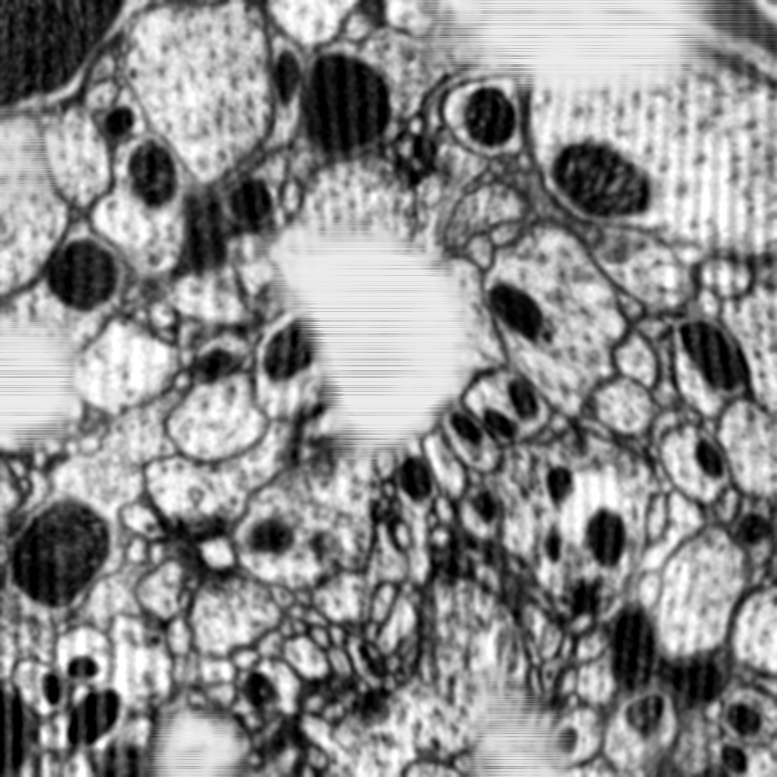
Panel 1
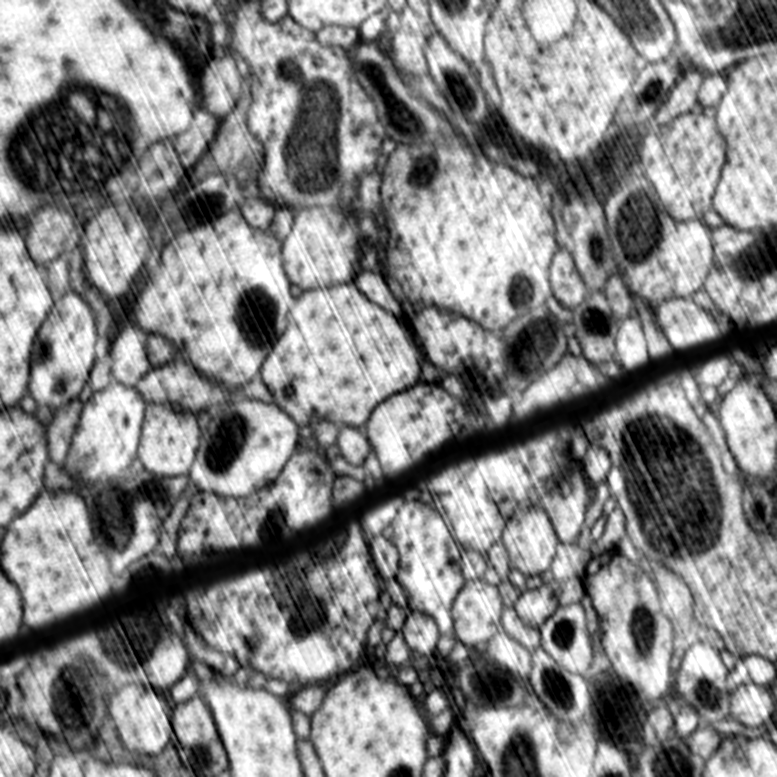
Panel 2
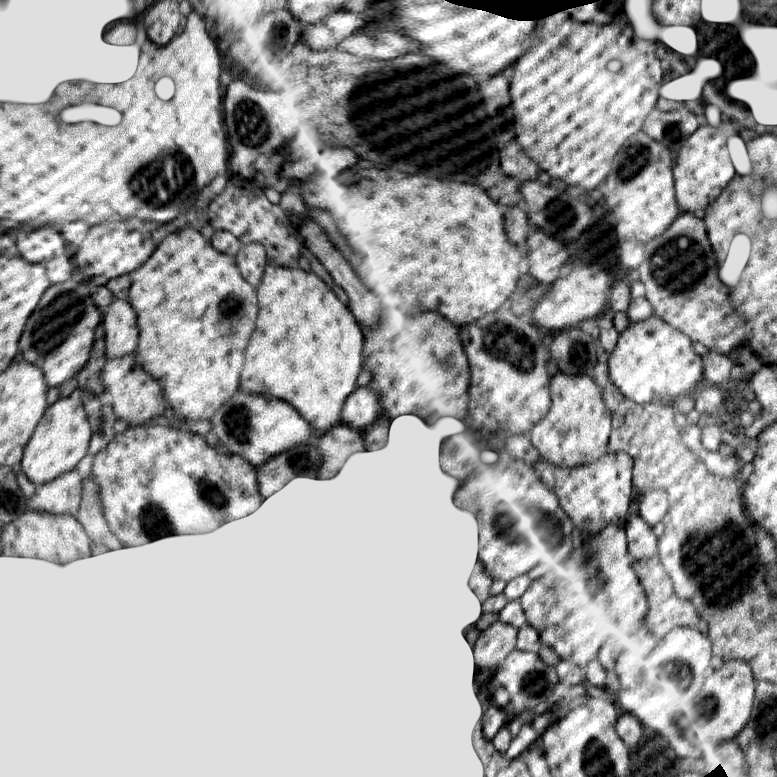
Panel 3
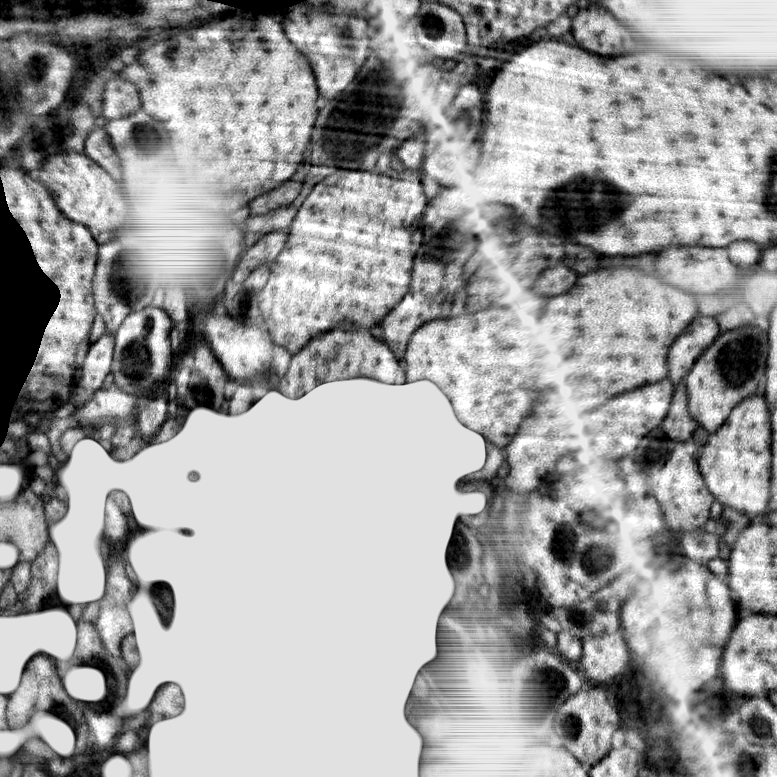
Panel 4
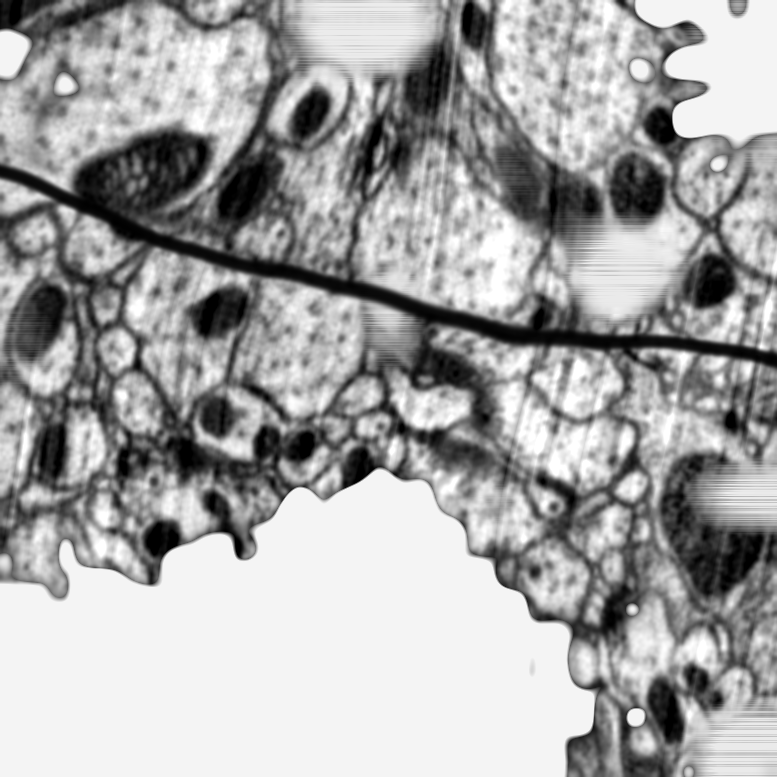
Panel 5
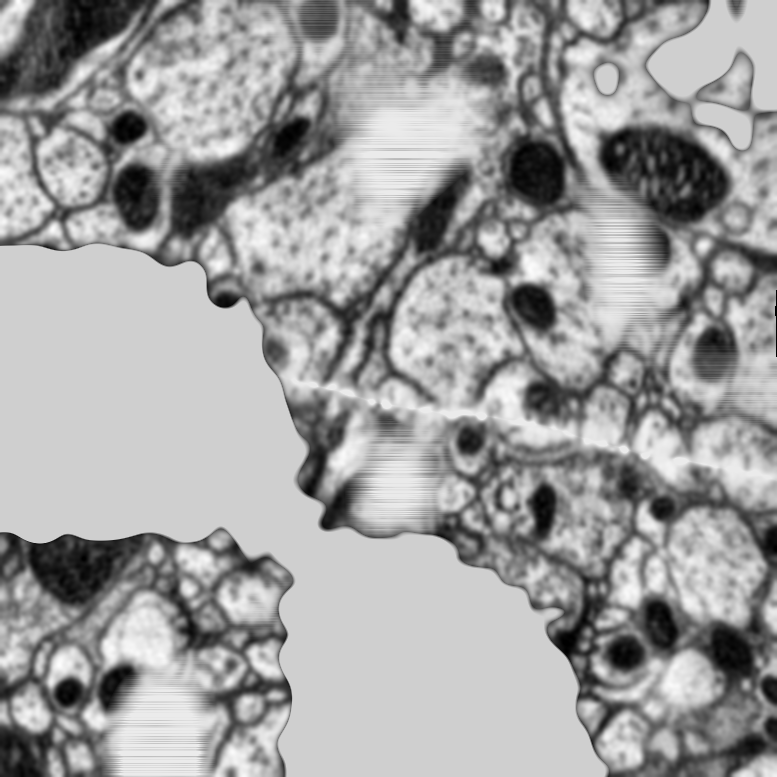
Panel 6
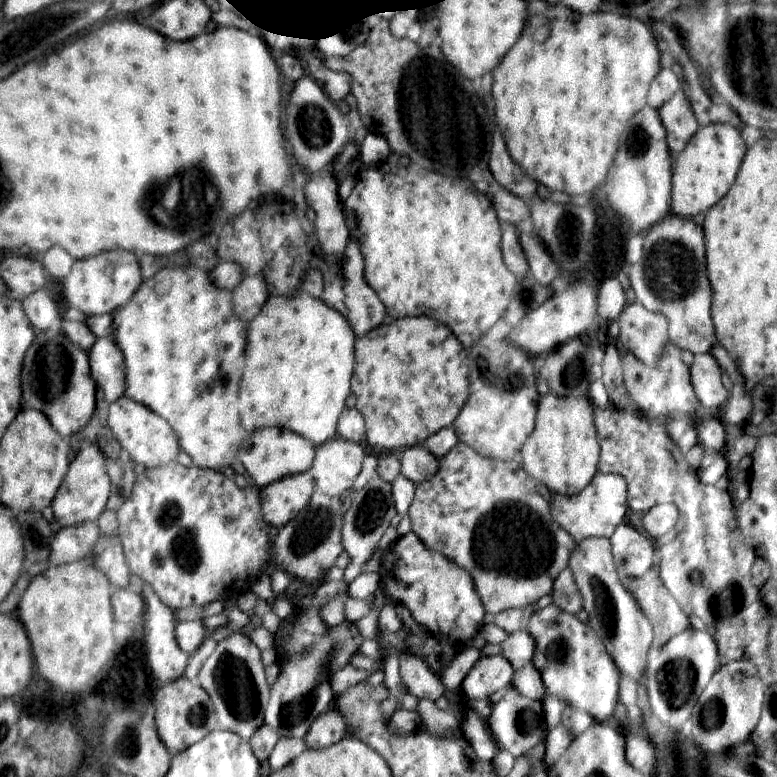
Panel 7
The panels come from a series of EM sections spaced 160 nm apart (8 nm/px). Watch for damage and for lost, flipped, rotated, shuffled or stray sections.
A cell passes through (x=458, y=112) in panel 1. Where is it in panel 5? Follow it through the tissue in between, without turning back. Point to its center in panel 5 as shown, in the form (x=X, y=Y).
(x=309, y=103)

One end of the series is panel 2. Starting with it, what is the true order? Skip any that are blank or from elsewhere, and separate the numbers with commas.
2, 6, 5, 1, 3, 7, 4

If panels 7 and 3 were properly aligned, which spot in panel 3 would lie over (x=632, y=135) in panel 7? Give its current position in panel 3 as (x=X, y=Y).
(x=637, y=143)

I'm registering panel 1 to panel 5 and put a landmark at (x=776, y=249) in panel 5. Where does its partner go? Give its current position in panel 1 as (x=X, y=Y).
(x=6, y=237)

